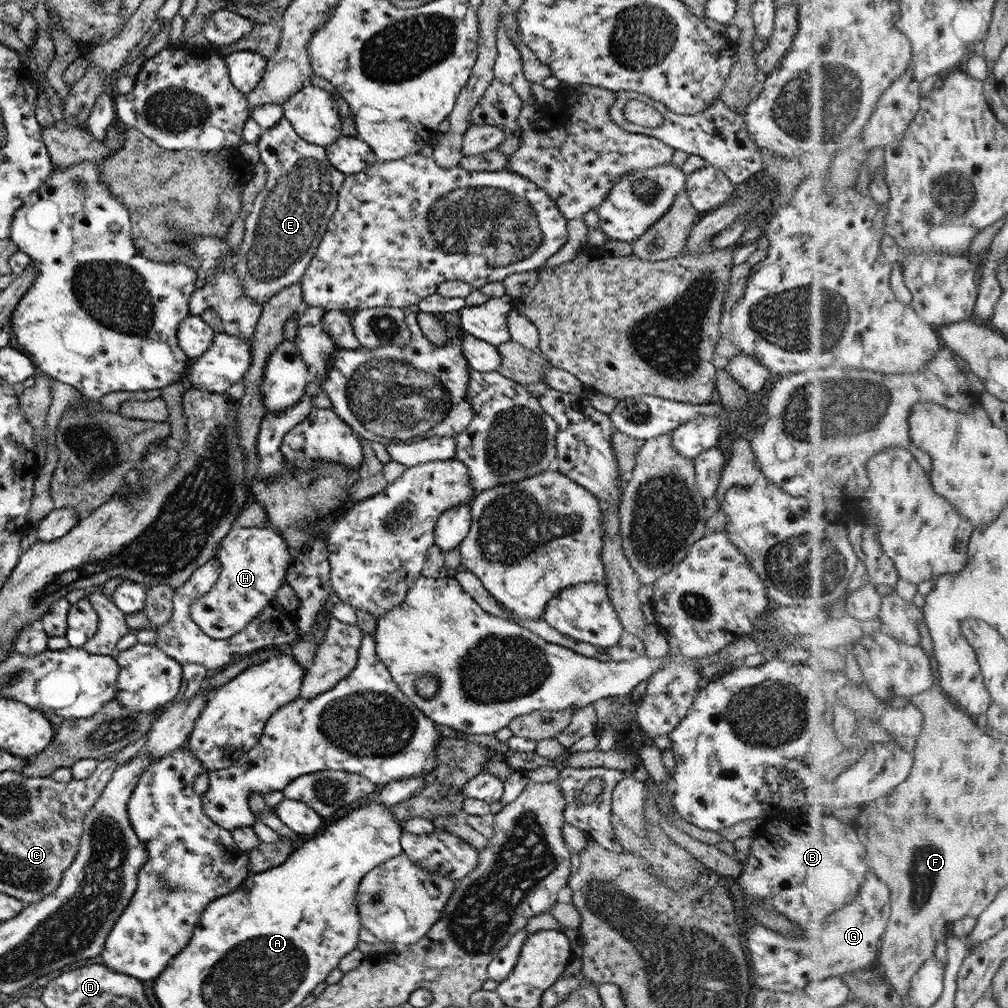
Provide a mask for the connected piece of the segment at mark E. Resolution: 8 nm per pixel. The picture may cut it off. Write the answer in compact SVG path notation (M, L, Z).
M281 118L271 130L262 131L254 146L259 151L259 161L265 166L267 178L263 190L255 196L251 211L244 219L242 242L231 260L242 291L248 299L261 305L278 290L300 281L324 235L326 222L336 209L341 182L325 157L324 148L299 138L285 118Z

